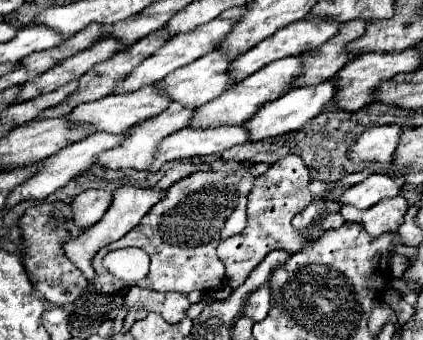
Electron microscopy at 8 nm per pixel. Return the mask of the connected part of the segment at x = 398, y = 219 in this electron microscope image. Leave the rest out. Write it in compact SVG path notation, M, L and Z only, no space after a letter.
M403 196L387 198L377 202L367 210L353 206L341 206L339 214L347 222L359 222L371 236L381 236L385 232L395 232L403 224L403 214L407 210L407 200Z

